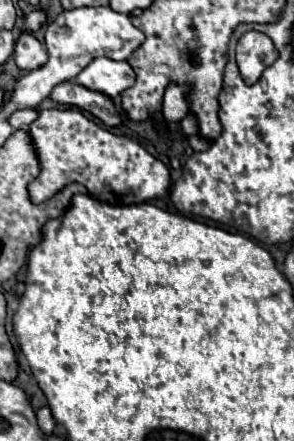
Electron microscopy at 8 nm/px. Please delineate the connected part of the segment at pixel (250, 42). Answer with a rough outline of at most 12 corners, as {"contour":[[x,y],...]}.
{"contour":[[263,32],[237,42],[237,66],[247,85],[277,60]]}

